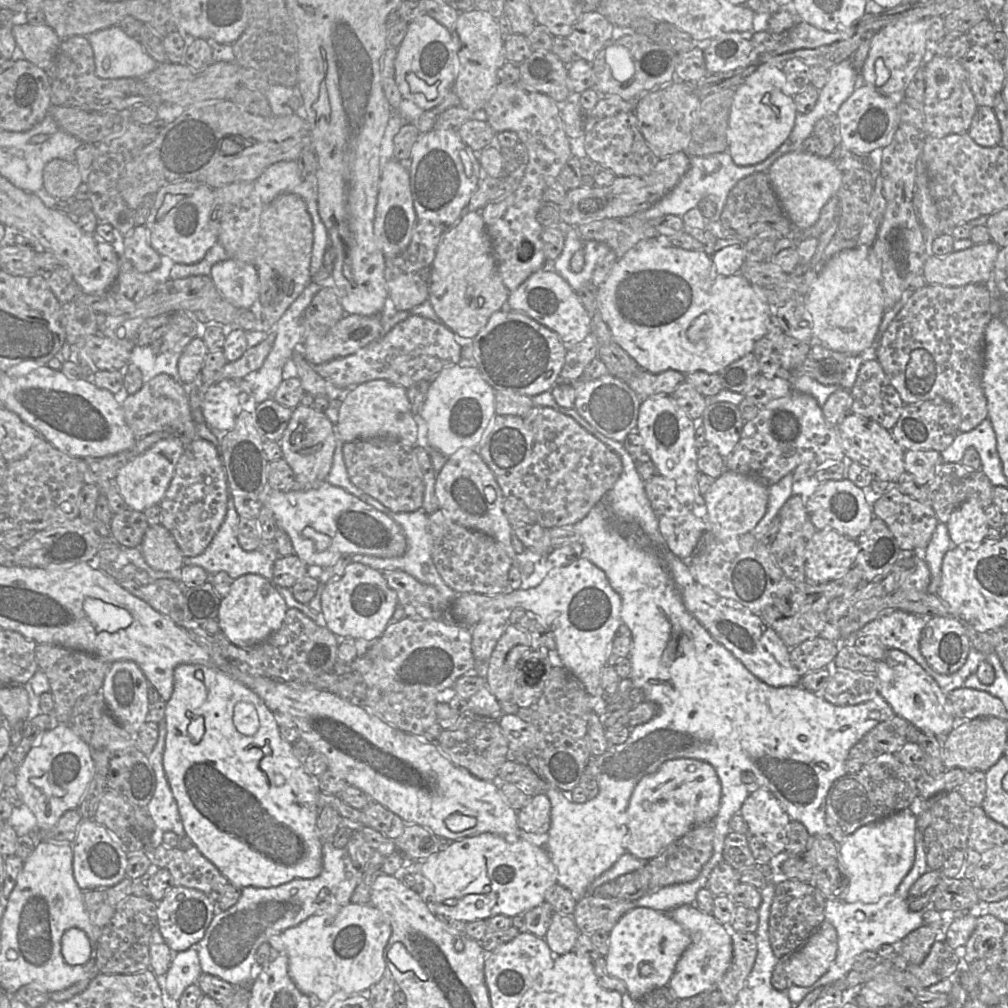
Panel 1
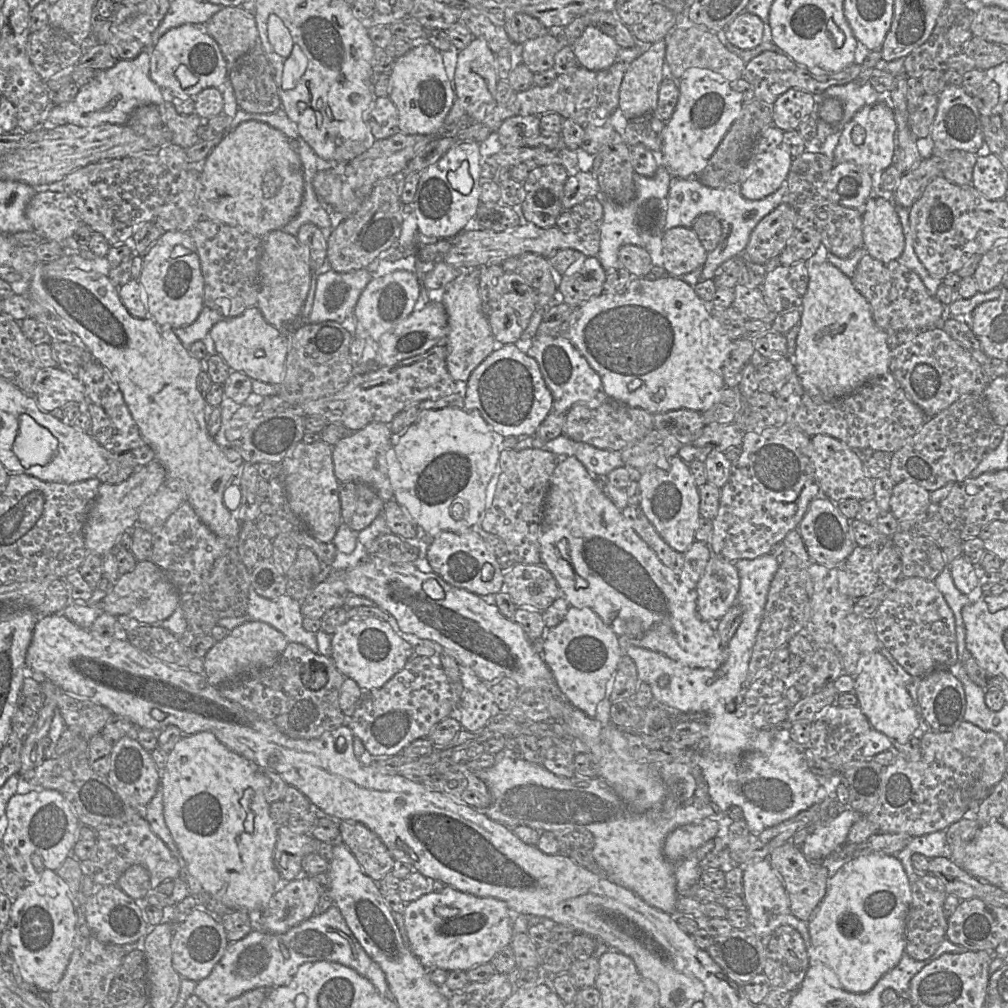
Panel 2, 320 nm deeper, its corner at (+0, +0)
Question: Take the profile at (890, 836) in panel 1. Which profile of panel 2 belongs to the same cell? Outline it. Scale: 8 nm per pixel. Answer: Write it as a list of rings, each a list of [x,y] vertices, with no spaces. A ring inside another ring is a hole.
[[[869,854],[847,861],[828,878],[826,893],[807,921],[811,936],[808,956],[834,970],[843,988],[866,993],[901,960],[906,948],[906,920],[912,902],[911,884],[897,856]]]

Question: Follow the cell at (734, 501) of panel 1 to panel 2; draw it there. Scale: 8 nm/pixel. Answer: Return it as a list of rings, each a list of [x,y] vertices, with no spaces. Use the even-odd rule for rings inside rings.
[[[712,555],[697,587],[699,617],[716,624],[736,603],[740,586],[734,562]]]

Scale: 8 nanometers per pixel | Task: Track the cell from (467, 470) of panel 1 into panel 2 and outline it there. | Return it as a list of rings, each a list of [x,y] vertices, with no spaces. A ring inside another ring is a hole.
[[[471,529],[464,533],[451,531],[439,533],[430,539],[427,559],[432,572],[456,588],[468,590],[481,597],[490,594],[496,595],[503,590],[504,572],[500,567],[498,558],[476,530]],[[486,563],[493,567],[493,576],[491,580],[483,581],[481,571]]]

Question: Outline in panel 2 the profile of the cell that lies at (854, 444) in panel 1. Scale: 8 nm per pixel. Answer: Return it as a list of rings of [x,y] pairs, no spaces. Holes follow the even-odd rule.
[[[824,434],[811,437],[812,461],[821,495],[834,503],[844,499],[857,499],[860,502],[874,495],[874,480],[865,475],[861,454],[844,442]]]

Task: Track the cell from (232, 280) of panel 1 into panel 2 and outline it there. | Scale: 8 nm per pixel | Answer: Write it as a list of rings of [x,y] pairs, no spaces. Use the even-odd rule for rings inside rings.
[[[258,307],[249,308],[234,318],[223,318],[213,326],[210,335],[215,343],[217,353],[232,371],[242,372],[252,380],[273,385],[280,385],[283,382],[290,334],[271,325]]]

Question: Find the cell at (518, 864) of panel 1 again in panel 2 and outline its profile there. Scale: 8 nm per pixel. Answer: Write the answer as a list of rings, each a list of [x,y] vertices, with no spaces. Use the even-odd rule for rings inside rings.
[[[445,886],[440,891],[432,891],[408,903],[404,912],[404,924],[411,951],[427,970],[468,971],[474,966],[491,962],[501,949],[510,944],[514,936],[514,915],[502,900],[477,897]]]

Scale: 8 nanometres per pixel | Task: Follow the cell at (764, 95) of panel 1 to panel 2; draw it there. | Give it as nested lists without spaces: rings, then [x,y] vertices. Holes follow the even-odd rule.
[[[774,124],[759,137],[743,174],[741,193],[749,200],[761,200],[774,193],[787,179],[793,158],[784,142],[784,132]]]

